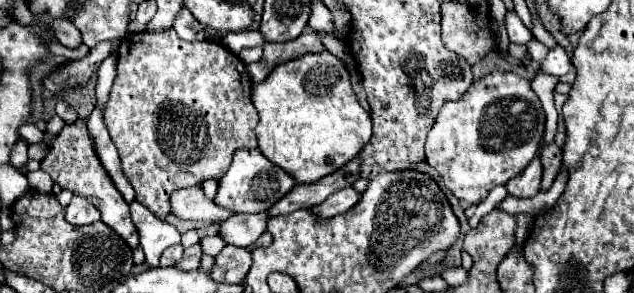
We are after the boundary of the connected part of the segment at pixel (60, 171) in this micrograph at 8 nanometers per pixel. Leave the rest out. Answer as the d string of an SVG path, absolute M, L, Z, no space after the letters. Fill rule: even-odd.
M76 121L72 125L66 125L50 143L50 151L48 155L40 161L40 169L46 171L54 183L58 183L62 189L72 191L74 195L82 195L84 199L88 199L92 205L96 205L102 213L102 221L114 229L128 245L130 249L136 249L140 245L138 239L138 229L130 219L130 211L128 211L128 203L122 199L122 195L118 193L118 189L114 187L112 179L108 177L108 173L104 171L104 167L100 165L100 161L94 155L94 147L92 147L92 139L86 131L86 121Z

